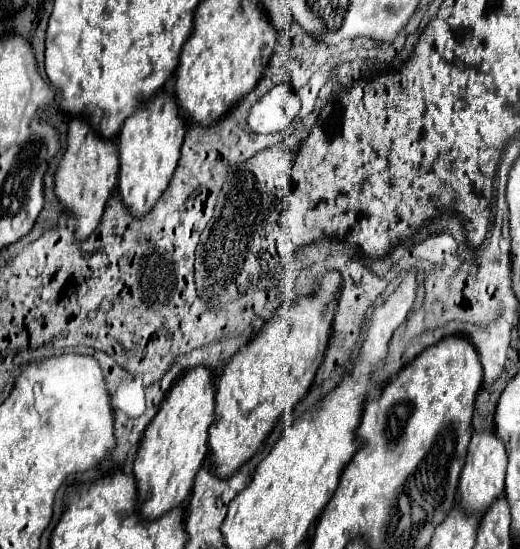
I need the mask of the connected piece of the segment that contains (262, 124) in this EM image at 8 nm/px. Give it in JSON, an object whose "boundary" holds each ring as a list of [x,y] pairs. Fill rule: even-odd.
{"boundary":[[[277,84],[261,96],[249,112],[249,128],[259,134],[281,132],[297,116],[301,100],[291,84]]]}

